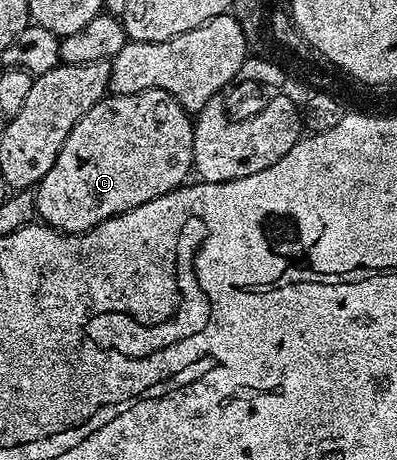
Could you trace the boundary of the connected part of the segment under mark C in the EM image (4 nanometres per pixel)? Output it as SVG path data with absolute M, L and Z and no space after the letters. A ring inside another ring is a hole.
M146 90L136 94L117 94L104 97L103 101L98 102L93 108L89 108L89 112L85 112L85 116L81 116L81 120L77 120L77 124L69 132L65 142L61 144L61 150L57 152L55 163L49 168L49 172L45 172L45 176L39 181L38 186L34 187L36 215L53 230L65 234L81 234L84 230L92 230L98 222L116 218L117 215L129 212L149 200L157 200L161 196L165 196L170 190L179 189L188 181L187 173L189 175L192 173L195 160L193 156L194 139L195 127L192 115L184 110L182 104L169 92Z

